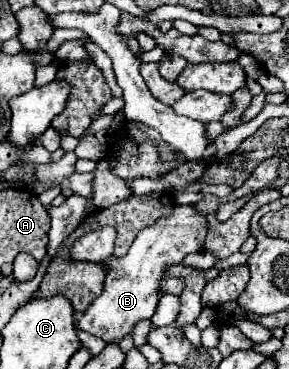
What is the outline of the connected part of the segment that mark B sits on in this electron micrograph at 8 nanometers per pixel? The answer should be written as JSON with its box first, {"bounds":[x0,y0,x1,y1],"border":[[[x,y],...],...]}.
{"bounds":[69,205,207,343],"border":[[[175,205],[173,213],[161,217],[151,227],[139,231],[137,239],[129,247],[129,253],[121,259],[115,259],[113,245],[115,245],[115,229],[103,227],[95,229],[83,237],[79,237],[69,247],[69,261],[91,261],[105,265],[105,287],[103,293],[91,303],[91,307],[81,315],[79,329],[101,337],[105,343],[119,343],[123,337],[133,333],[133,327],[143,321],[151,319],[159,295],[159,281],[163,279],[167,267],[181,263],[189,253],[203,251],[203,241],[207,235],[207,217],[203,211],[195,209],[193,205]]]}

